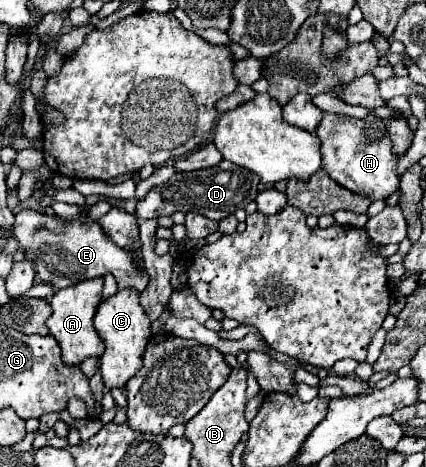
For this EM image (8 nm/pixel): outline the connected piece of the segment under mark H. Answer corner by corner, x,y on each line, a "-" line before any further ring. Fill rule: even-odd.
323,111
323,119
315,133
321,139
323,169
335,183
371,201
387,199
397,191
399,187
397,157
391,151
389,131
381,117
369,113
367,117
357,119
349,115

